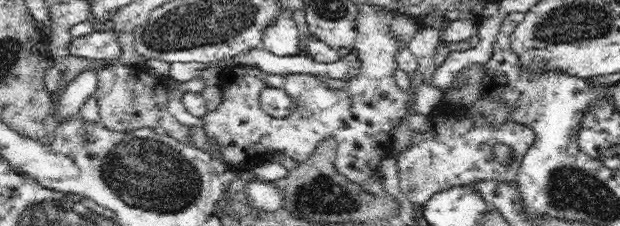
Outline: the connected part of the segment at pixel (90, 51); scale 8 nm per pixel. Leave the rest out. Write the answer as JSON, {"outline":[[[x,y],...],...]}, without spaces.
{"outline":[[[95,29],[90,34],[73,37],[69,49],[72,56],[92,60],[119,59],[123,53],[112,29]]]}

